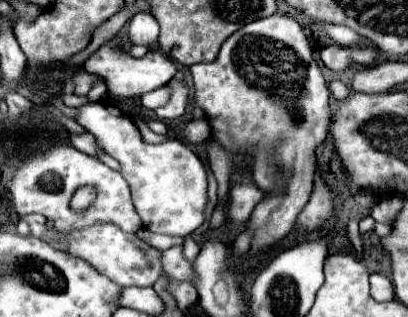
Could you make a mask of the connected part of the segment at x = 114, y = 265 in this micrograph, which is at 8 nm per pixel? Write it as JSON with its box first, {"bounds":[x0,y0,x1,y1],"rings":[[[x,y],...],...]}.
{"bounds":[24,215,166,287],"rings":[[[28,215],[24,217],[24,221],[30,223],[32,227],[32,235],[38,237],[50,237],[50,239],[58,239],[58,235],[70,245],[70,255],[80,257],[84,261],[88,261],[92,267],[96,267],[102,275],[110,277],[116,285],[120,287],[152,287],[156,283],[158,277],[166,275],[160,263],[162,253],[150,245],[146,245],[142,239],[138,239],[134,233],[124,233],[120,231],[116,225],[94,225],[90,229],[82,229],[82,231],[70,231],[70,233],[58,233],[48,231],[44,217],[42,215]]]}

